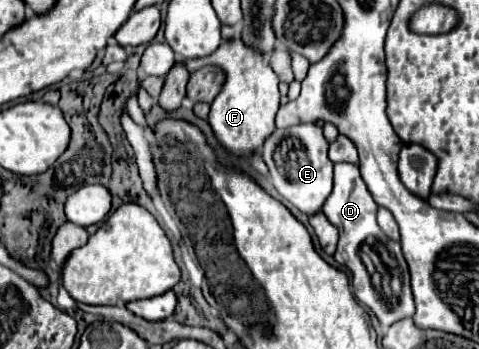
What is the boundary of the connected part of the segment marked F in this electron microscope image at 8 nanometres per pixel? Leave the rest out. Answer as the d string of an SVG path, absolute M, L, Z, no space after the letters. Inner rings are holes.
M237 38L223 42L211 56L207 56L207 60L185 60L183 64L189 62L193 64L193 68L187 66L189 72L207 64L219 64L227 72L227 84L223 86L223 92L217 96L217 100L211 104L209 112L209 126L217 142L231 156L237 158L261 154L261 146L275 130L275 114L279 108L279 78L275 76L275 72L271 72L267 60L253 48L241 44L241 40Z

